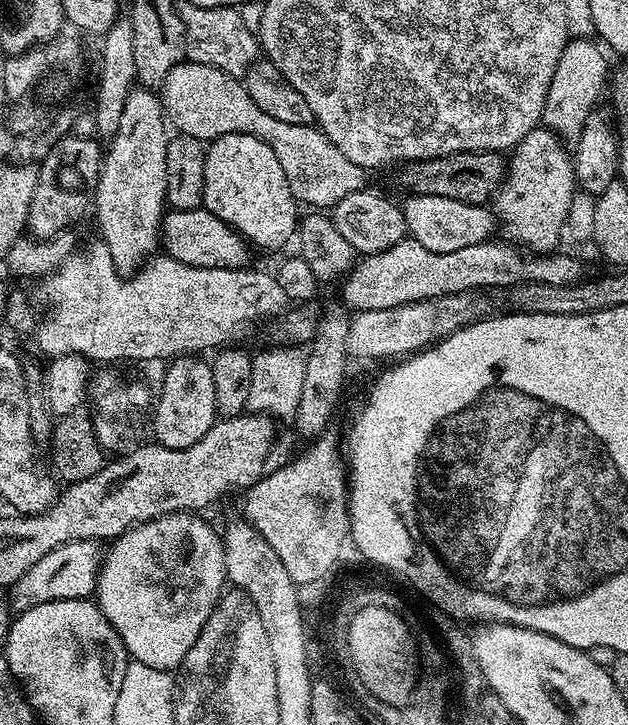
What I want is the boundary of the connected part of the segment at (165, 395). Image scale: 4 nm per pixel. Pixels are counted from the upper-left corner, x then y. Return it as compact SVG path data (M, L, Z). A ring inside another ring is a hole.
M196 354L177 356L165 367L169 368L164 372L164 381L154 400L156 417L150 420L150 428L156 431L155 443L167 448L189 448L216 423L218 413L214 402L212 365L207 359L204 361L200 358Z

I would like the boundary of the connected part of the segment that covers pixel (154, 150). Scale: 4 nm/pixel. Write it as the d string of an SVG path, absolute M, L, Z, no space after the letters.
M133 87L132 92L126 98L126 107L122 110L122 119L118 122L118 134L114 134L114 138L107 143L100 165L100 177L94 182L94 188L96 188L96 196L94 192L96 224L100 227L101 234L104 235L101 236L102 242L110 250L110 258L114 258L114 266L122 274L131 274L143 268L161 243L162 225L166 215L166 150L169 139L170 132L166 127L161 97L151 88Z

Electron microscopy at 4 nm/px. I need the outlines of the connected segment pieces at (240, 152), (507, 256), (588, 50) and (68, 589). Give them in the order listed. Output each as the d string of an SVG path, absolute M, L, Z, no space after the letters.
M232 133L218 137L205 151L203 207L226 222L253 249L280 248L298 232L298 203L287 186L277 155L253 134Z
M411 238L399 240L394 246L390 246L390 250L357 259L346 277L343 307L353 313L390 310L394 306L406 306L419 300L433 300L459 292L488 290L484 288L507 290L516 284L570 286L581 283L585 275L583 262L576 256L567 256L564 250L533 254L511 242L502 244L498 240L483 240L450 254L426 250L422 242Z
M572 38L562 50L562 58L558 58L554 78L550 78L550 90L546 90L542 124L560 137L565 145L574 146L578 143L586 122L594 115L595 108L592 107L599 102L603 92L605 95L610 71L608 72L608 60L603 51L605 49L595 39Z
M67 540L62 546L50 550L46 558L30 566L18 582L11 585L10 604L17 613L55 600L87 600L95 593L96 580L102 567L102 548L95 540Z

